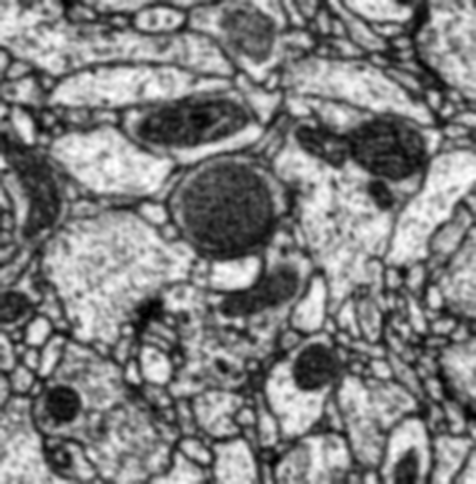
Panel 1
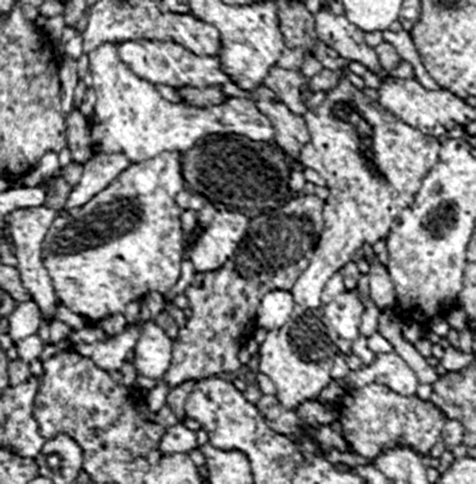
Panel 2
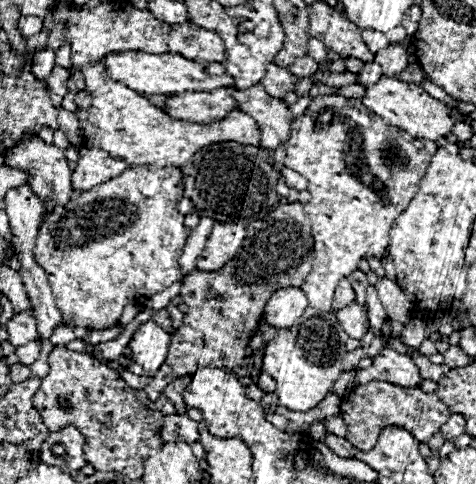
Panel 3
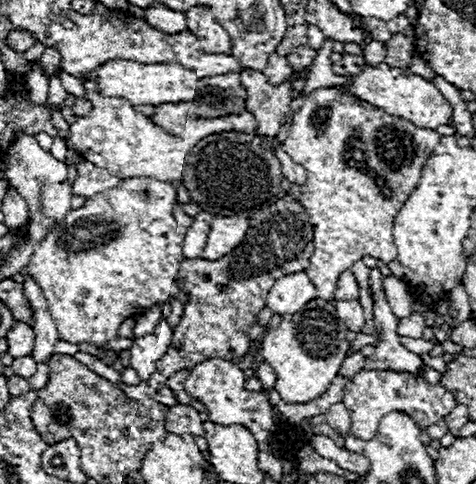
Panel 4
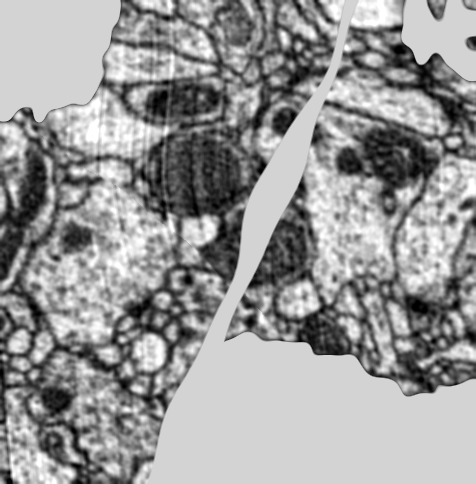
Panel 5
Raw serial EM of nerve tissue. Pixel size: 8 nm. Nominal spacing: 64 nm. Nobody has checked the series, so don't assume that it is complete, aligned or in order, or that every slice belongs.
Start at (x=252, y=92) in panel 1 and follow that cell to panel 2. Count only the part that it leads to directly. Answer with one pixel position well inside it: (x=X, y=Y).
(x=291, y=128)

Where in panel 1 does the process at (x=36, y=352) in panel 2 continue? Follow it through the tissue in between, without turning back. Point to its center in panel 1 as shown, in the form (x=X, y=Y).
(x=31, y=358)

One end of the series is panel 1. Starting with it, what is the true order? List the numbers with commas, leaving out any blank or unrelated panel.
1, 5, 4, 3, 2

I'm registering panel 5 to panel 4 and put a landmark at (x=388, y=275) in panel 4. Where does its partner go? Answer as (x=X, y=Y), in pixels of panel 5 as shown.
(x=385, y=291)

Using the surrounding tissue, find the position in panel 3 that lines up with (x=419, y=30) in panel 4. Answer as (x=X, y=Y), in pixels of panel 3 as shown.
(x=418, y=40)

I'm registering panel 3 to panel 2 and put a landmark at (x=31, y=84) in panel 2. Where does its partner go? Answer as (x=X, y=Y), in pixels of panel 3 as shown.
(x=19, y=88)

